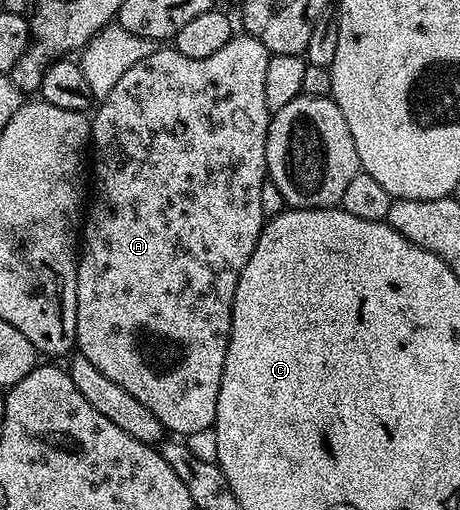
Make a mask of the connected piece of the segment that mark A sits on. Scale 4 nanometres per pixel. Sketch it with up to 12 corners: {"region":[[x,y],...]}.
{"region":[[153,48],[90,121],[76,344],[211,429],[270,54]]}

